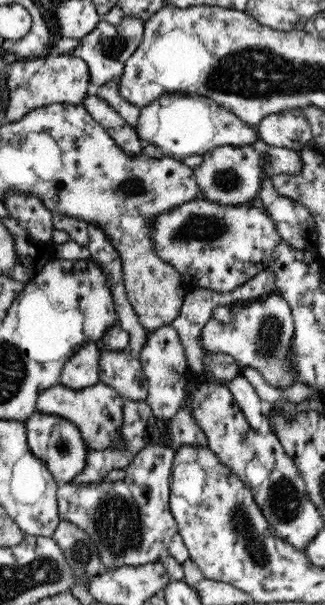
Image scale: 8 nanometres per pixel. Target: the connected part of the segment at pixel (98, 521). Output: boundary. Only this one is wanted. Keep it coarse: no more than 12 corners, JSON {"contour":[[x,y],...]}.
{"contour":[[171,446],[123,480],[58,485],[101,570],[162,562],[178,533]]}

